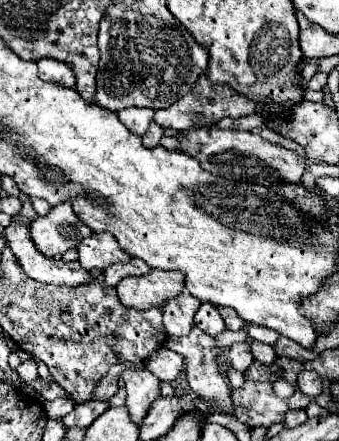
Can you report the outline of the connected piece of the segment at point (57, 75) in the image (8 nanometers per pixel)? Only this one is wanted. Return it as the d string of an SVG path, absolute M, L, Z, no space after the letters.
M40 59L36 63L38 63L38 77L42 81L62 83L66 87L74 87L76 85L74 73L72 73L72 69L66 63L56 61L56 59Z

